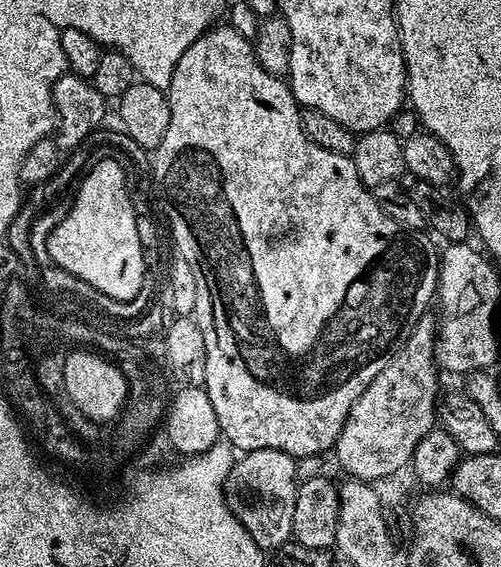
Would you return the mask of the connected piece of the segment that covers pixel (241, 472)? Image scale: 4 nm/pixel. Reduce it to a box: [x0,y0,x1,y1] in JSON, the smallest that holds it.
[224,450,298,550]

